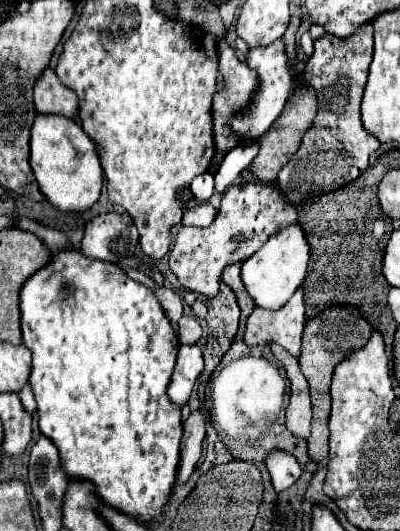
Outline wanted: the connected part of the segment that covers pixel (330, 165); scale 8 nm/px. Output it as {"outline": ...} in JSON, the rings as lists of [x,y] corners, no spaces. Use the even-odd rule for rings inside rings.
{"outline":[[[371,23],[357,29],[347,39],[325,35],[323,39],[315,41],[315,53],[305,63],[301,77],[307,87],[315,89],[319,109],[311,127],[301,139],[301,147],[277,177],[279,191],[293,205],[301,203],[307,197],[331,193],[351,183],[369,167],[371,153],[379,149],[379,141],[375,141],[375,137],[371,137],[363,129],[359,113],[371,61],[373,61]]]}

